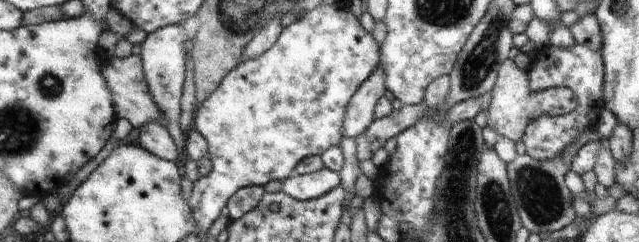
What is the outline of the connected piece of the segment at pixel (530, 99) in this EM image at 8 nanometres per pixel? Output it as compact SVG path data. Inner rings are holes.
M507 59L499 68L495 86L490 90L491 99L488 101L487 124L493 128L493 132L497 132L497 136L509 138L515 143L517 140L521 140L529 122L535 120L537 116L541 116L541 114L563 116L577 108L577 100L569 88L547 89L543 93L537 94L537 92L529 90L529 79L527 72L517 68L513 59Z

